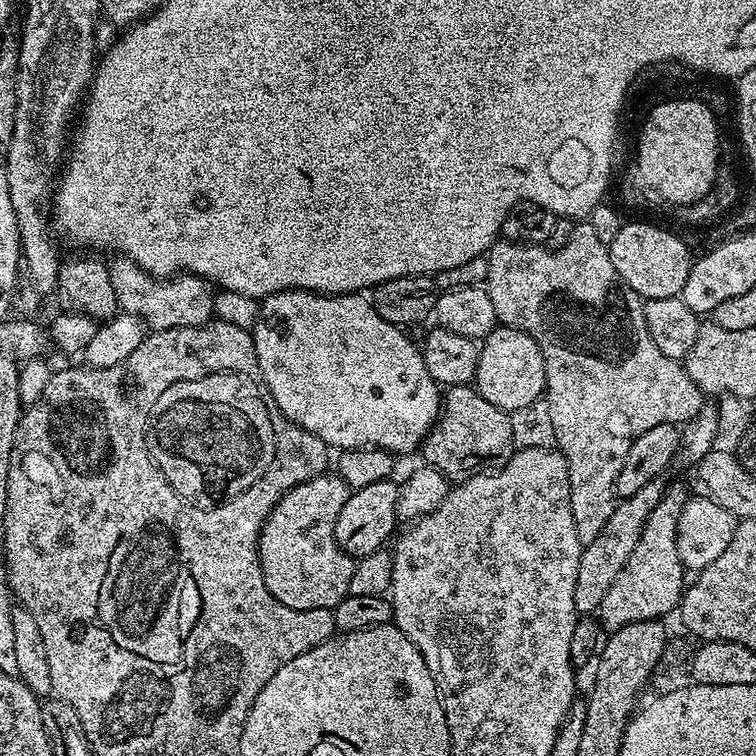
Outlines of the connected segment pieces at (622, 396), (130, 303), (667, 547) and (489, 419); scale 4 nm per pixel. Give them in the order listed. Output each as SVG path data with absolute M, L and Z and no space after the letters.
M580 222L575 225L576 228L568 236L568 241L565 242L561 248L552 249L552 246L545 246L542 244L517 244L510 240L503 238L497 239L496 243L488 249L486 255L488 257L488 282L487 290L490 294L490 302L494 302L494 314L496 315L497 321L505 328L517 328L522 330L526 334L530 334L530 338L534 338L534 342L538 342L538 350L542 350L542 358L544 359L544 386L546 389L546 399L550 406L550 422L554 422L554 438L556 439L555 447L559 452L566 458L566 466L568 467L568 477L570 478L570 510L574 514L574 530L578 530L578 542L582 545L588 545L590 542L598 537L606 526L606 522L609 521L610 516L614 513L616 505L618 503L618 497L616 495L616 483L618 482L618 474L622 471L622 466L626 463L626 454L630 454L630 446L634 446L634 442L642 434L646 434L646 430L651 430L654 426L662 426L663 424L674 424L677 426L683 426L688 421L693 420L701 408L705 407L706 396L705 393L701 392L700 387L695 384L690 378L690 374L686 374L683 363L674 358L666 358L666 354L662 354L662 350L658 350L658 345L654 343L654 338L650 338L650 330L646 326L646 316L644 314L644 300L635 292L630 290L622 282L622 278L618 274L618 270L614 270L614 262L610 258L608 253L608 245L602 242L602 238L598 238L598 234L594 234L594 226L591 222Z
M117 255L111 261L108 273L120 312L129 312L139 318L151 331L161 332L178 326L202 326L213 319L213 289L207 280L191 274L177 274L171 278L152 276L133 260Z
M673 483L646 518L638 546L602 599L598 619L605 633L617 632L627 624L660 620L667 612L675 613L679 609L686 587L686 569L682 558L678 558L678 522L689 498L682 485Z
M464 385L445 391L440 419L423 442L423 463L438 470L449 482L469 480L504 467L517 451L514 430L510 430L511 415L487 402L475 387Z

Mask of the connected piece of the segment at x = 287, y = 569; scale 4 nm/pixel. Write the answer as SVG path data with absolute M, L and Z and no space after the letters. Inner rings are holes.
M325 474L294 486L277 502L260 528L260 565L266 590L290 606L290 610L336 608L348 595L353 557L347 556L334 538L334 522L346 506L349 486L342 477Z

